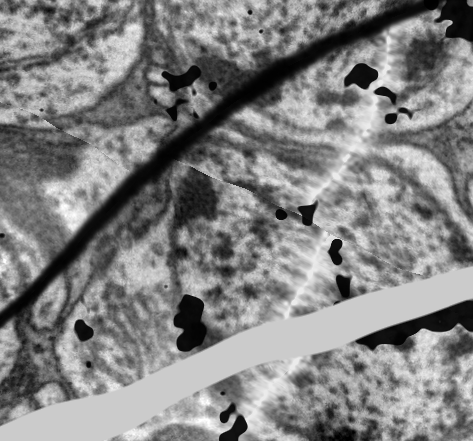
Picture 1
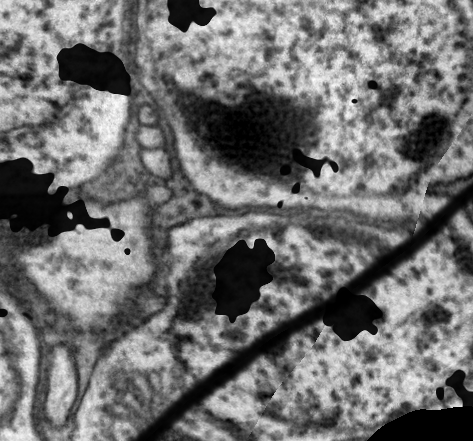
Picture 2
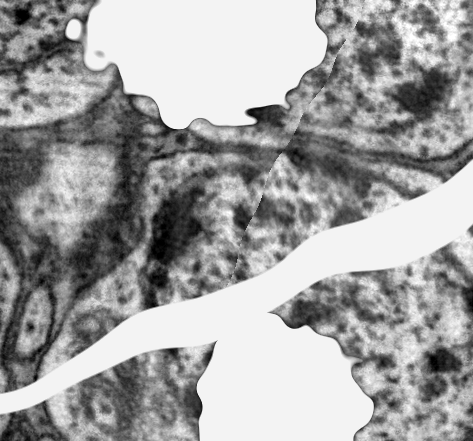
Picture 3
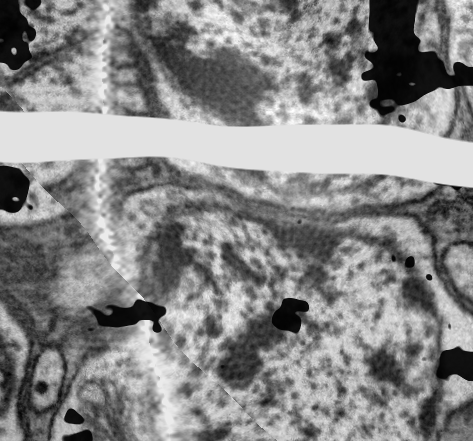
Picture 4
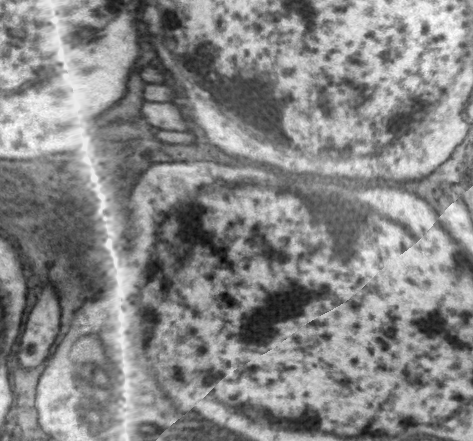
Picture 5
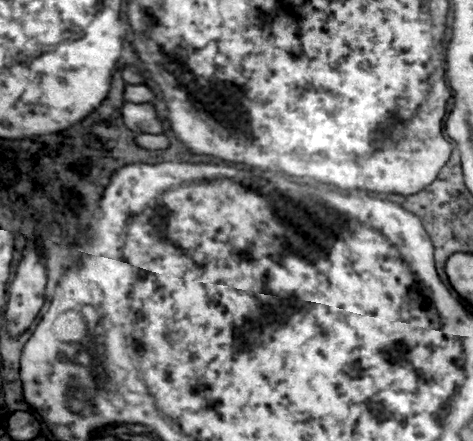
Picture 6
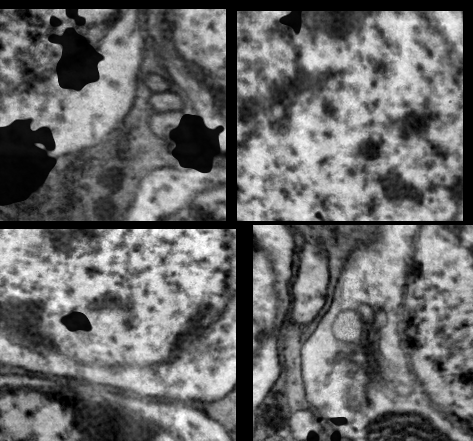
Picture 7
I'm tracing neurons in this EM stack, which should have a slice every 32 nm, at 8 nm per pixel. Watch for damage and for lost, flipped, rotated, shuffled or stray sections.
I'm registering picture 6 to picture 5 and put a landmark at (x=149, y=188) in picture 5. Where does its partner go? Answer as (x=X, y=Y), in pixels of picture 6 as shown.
(x=122, y=191)

